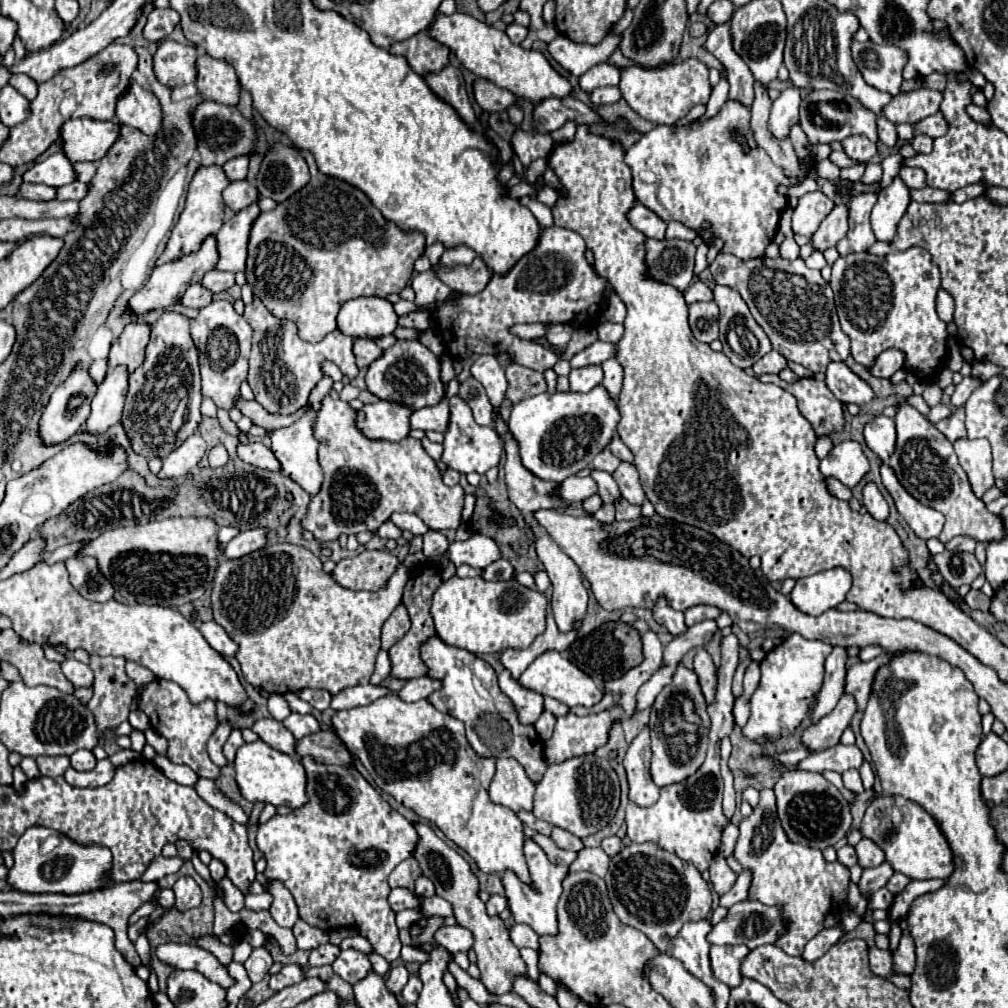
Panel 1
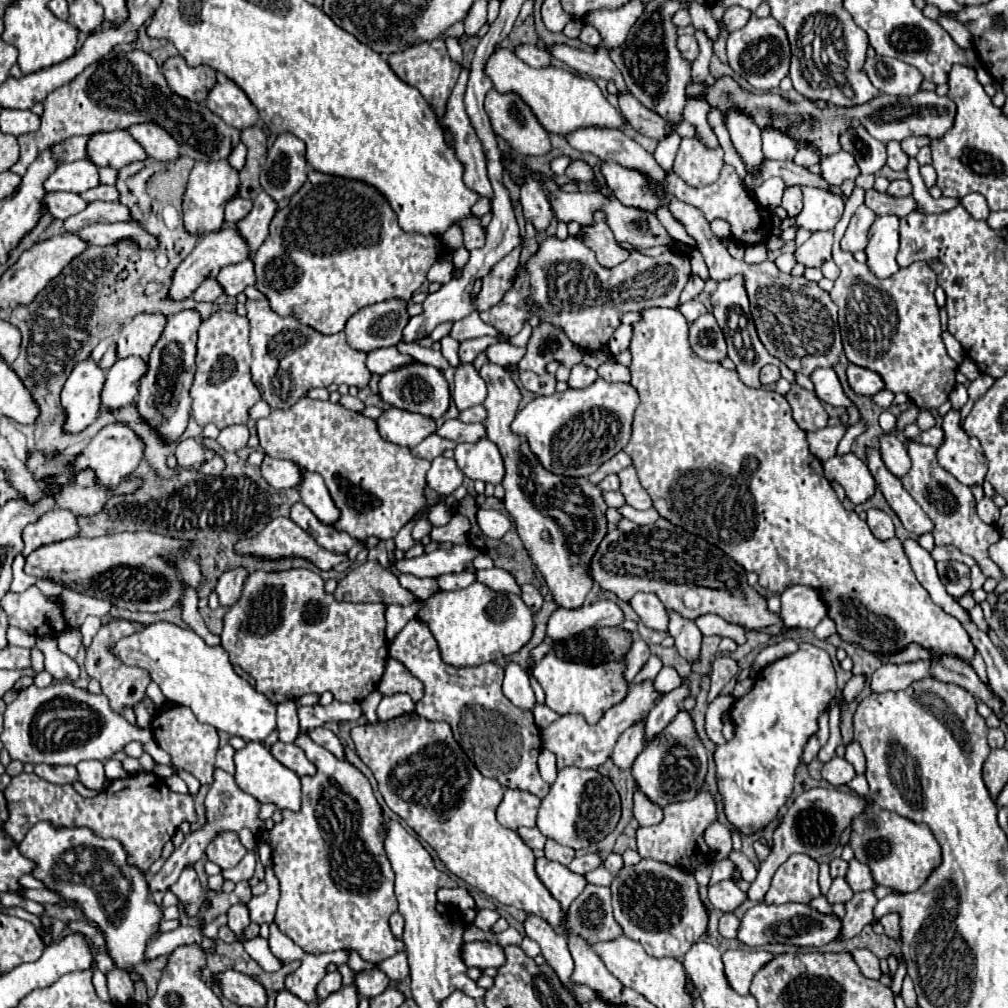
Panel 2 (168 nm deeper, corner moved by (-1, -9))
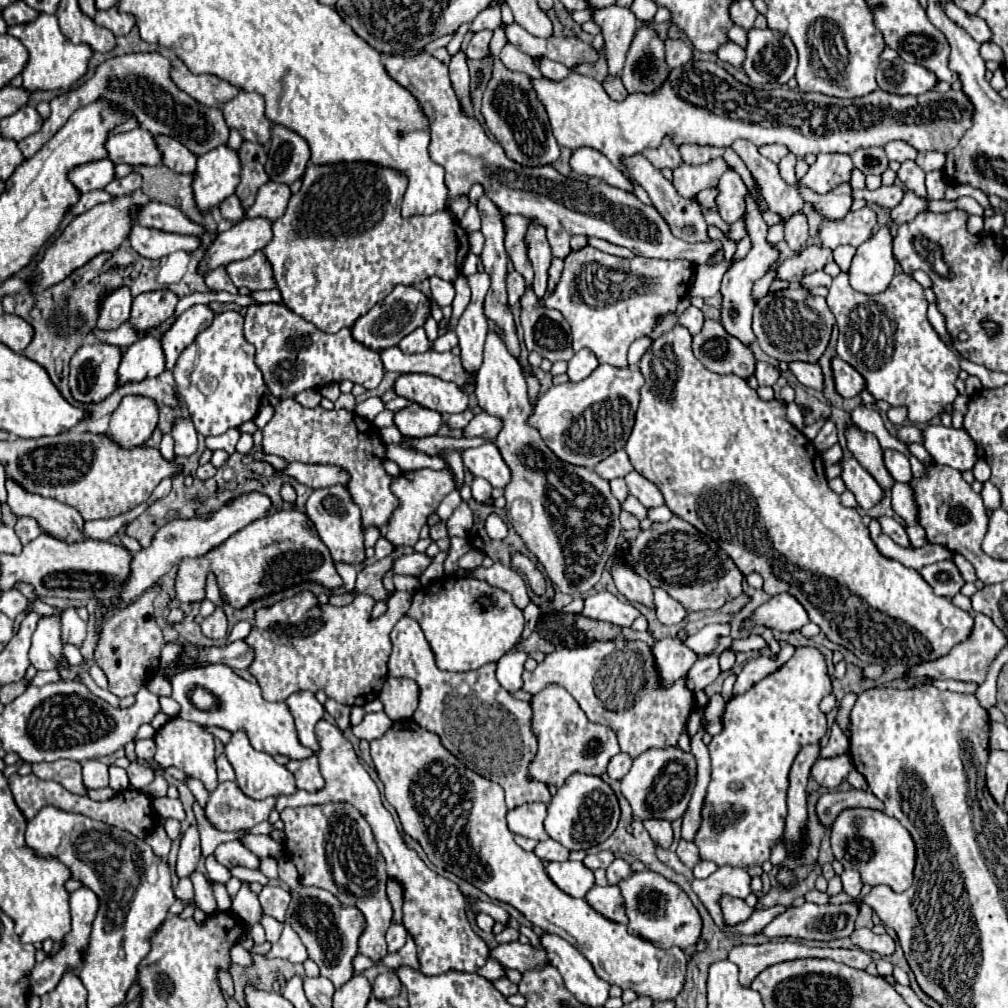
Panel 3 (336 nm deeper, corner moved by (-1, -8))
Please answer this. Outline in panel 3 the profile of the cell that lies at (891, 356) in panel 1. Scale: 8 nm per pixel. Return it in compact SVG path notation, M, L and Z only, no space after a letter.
M833 358L831 366L833 366L833 376L835 376L837 392L843 398L859 396L861 390L865 390L865 378L861 378L861 374L857 374L857 370L853 370L853 366L849 366L845 360Z

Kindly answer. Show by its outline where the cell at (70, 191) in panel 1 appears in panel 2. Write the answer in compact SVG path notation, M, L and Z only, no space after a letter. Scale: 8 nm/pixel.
M99 185L95 189L89 189L83 193L85 199L91 201L117 201L119 199L119 191L115 185Z

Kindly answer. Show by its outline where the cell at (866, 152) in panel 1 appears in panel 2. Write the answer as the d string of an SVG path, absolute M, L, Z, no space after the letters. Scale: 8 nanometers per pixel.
M839 151L835 155L827 155L821 159L821 177L829 183L839 187L843 183L843 179L851 179L855 181L859 171L857 171L857 163L853 159L853 155L849 155L847 151Z

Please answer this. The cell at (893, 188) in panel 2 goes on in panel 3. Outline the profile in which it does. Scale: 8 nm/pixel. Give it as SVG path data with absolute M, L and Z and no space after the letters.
M899 184L881 186L877 190L852 190L853 199L864 199L868 203L879 204L883 208L895 208L903 198L903 188Z

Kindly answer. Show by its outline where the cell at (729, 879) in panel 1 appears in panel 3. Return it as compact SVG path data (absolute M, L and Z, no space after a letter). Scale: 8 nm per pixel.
M721 898L719 906L721 906L723 918L725 918L725 922L729 926L747 920L751 916L751 912L753 912L753 908L745 900L741 900L741 898Z

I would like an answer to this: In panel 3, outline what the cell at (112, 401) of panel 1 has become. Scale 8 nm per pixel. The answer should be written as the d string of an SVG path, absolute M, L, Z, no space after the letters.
M147 334L135 344L123 350L121 364L117 370L119 386L129 382L143 382L145 378L155 378L165 370L165 356L159 338Z

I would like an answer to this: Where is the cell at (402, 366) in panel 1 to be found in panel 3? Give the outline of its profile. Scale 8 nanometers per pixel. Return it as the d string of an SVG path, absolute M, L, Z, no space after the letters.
M401 374L395 380L395 394L403 396L403 398L407 398L411 402L417 402L417 404L421 404L425 408L437 410L443 416L463 412L463 410L469 408L467 394L455 382L445 382L445 380L441 380L437 376L431 376L431 374Z

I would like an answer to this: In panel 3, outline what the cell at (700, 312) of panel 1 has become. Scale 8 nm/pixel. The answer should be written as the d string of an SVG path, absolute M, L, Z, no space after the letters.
M705 320L699 334L693 336L693 354L705 368L717 374L737 374L747 378L755 372L753 352L737 338L729 336L717 320Z

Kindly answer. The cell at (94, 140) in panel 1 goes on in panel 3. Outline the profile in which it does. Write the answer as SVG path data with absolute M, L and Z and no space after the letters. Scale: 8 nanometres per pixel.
M141 128L109 136L105 142L105 150L107 150L107 158L113 164L155 166L161 162L161 152L155 146L153 134Z

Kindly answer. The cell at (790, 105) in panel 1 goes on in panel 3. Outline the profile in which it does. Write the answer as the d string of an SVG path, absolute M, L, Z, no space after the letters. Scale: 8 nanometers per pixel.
M769 144L769 146L761 146L759 152L777 164L781 158L785 158L789 154L789 148L781 146L781 144Z

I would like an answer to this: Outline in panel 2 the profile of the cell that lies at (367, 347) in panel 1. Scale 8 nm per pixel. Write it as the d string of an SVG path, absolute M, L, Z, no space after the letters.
M385 347L385 349L375 349L367 355L367 367L375 375L385 375L393 369L405 367L409 363L415 363L415 359L407 353L397 351L397 347Z

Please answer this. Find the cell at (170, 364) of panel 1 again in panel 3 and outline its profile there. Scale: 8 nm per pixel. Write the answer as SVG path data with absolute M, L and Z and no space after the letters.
M197 304L191 306L189 310L185 310L181 316L175 318L175 322L171 324L171 328L167 332L163 332L161 336L161 346L167 358L167 370L171 372L177 358L181 356L181 352L195 340L195 336L205 330L209 326L209 322L213 320L213 312L209 306L205 304Z

